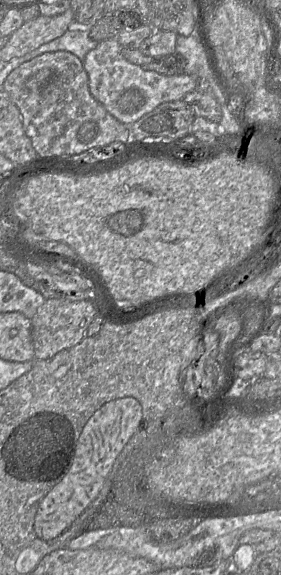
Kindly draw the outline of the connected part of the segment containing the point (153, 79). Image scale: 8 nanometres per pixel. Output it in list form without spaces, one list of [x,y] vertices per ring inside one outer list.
[[[116,38],[101,41],[83,61],[91,95],[120,122],[131,125],[161,103],[181,100],[195,89],[195,80],[188,74],[161,75],[128,62],[121,54]]]

